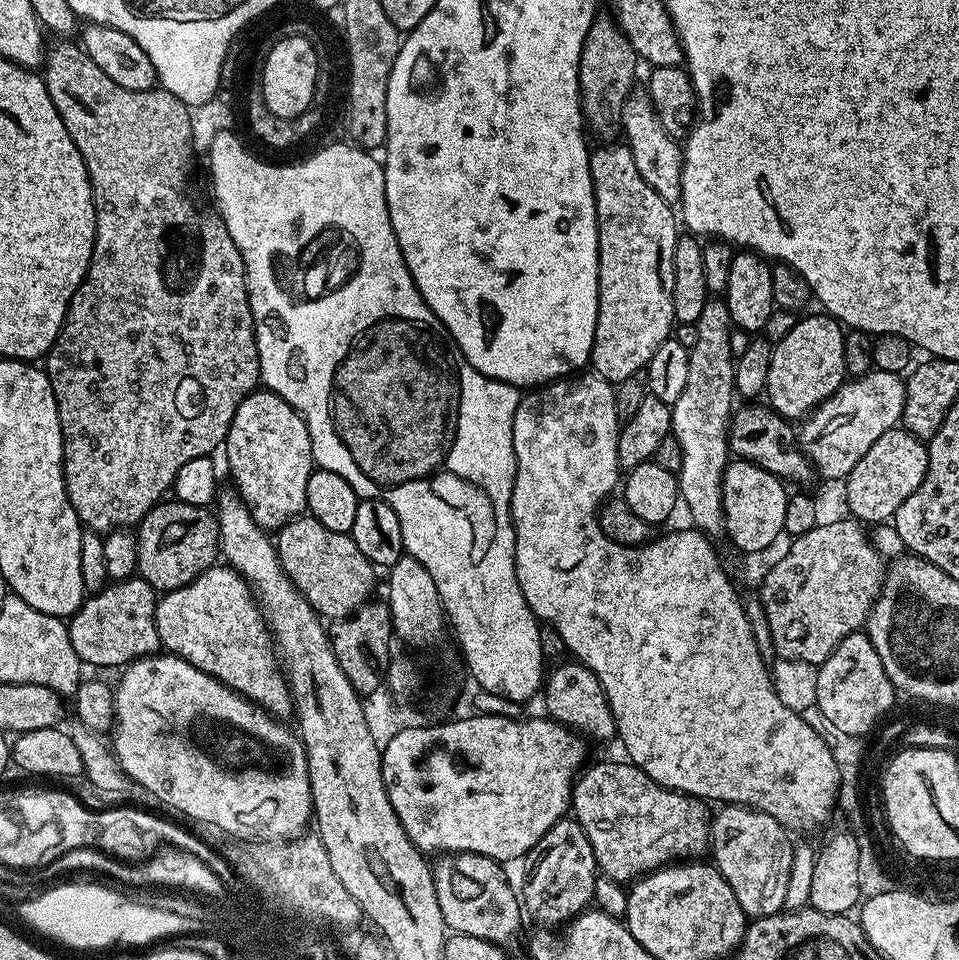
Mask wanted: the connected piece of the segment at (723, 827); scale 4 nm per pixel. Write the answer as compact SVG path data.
M730 804L721 809L710 820L710 856L714 867L726 878L730 890L734 890L734 898L738 898L745 916L773 916L786 902L793 841L788 841L789 833L783 824L757 808Z

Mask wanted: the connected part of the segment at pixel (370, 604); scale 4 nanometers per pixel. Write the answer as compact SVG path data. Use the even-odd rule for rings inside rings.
M369 598L350 616L333 621L328 627L331 648L350 684L362 698L381 689L384 671L391 663L390 644L394 642L392 611L383 599Z

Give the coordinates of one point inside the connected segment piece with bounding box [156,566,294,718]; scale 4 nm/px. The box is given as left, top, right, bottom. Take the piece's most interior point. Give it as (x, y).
(215, 623)

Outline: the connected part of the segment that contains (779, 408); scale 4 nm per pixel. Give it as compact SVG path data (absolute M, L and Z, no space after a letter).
M827 314L808 315L801 315L797 319L794 330L790 330L786 338L775 341L770 358L770 374L766 389L767 403L789 422L807 417L808 413L814 411L822 401L829 400L846 380L845 329L839 320L833 320Z

